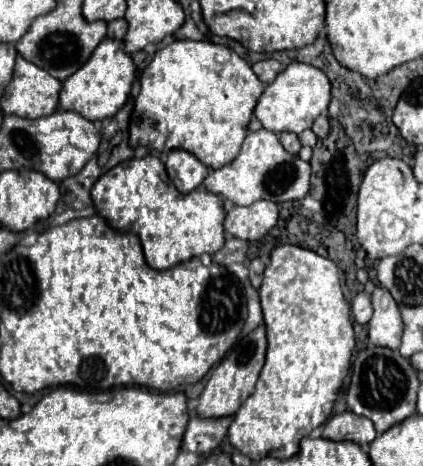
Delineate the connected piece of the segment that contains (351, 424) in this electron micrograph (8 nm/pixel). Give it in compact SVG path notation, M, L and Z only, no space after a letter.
M351 410L331 416L323 426L323 438L329 440L351 440L361 446L367 446L375 440L377 432L373 422L365 416L357 416Z

